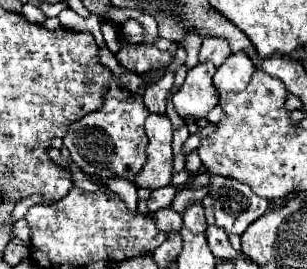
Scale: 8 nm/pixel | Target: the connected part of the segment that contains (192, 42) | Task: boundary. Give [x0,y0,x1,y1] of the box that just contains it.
[179,33,201,69]

